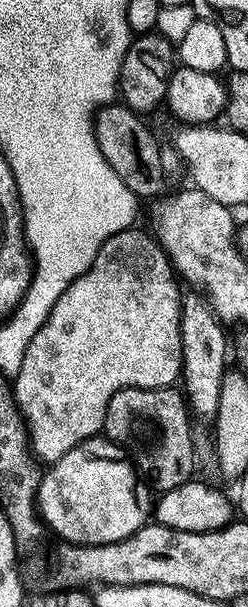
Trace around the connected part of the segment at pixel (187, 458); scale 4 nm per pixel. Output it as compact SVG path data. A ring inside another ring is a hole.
M128 385L110 399L102 433L109 441L120 446L120 437L124 437L128 429L128 433L132 433L132 450L127 456L135 465L137 473L153 490L165 493L189 480L193 476L192 469L194 471L197 468L192 442L194 426L191 424L193 422L190 420L185 394L179 388L143 389Z

